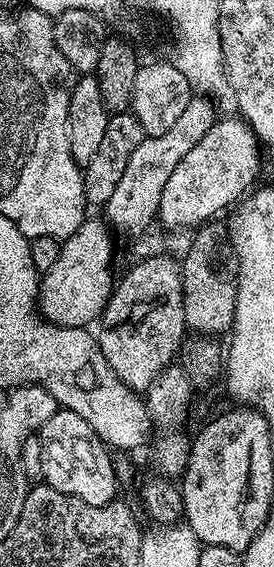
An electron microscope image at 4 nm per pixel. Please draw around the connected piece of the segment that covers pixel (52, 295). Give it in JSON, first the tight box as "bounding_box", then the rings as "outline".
{"bounding_box":[38,218,115,327],"outline":[[[87,218],[85,223],[72,233],[62,243],[60,257],[56,257],[56,265],[48,269],[41,276],[38,289],[38,305],[40,314],[48,323],[56,323],[59,327],[85,327],[91,326],[90,322],[97,320],[106,307],[106,302],[111,297],[112,288],[115,286],[115,276],[110,276],[110,262],[114,259],[114,243],[110,240],[112,231],[101,218]]]}

